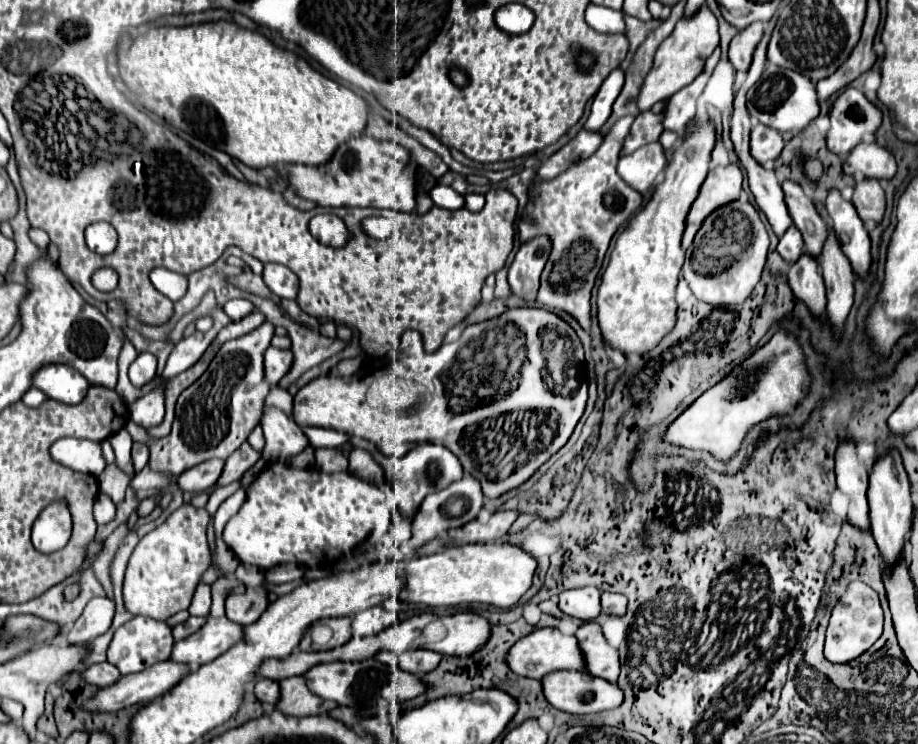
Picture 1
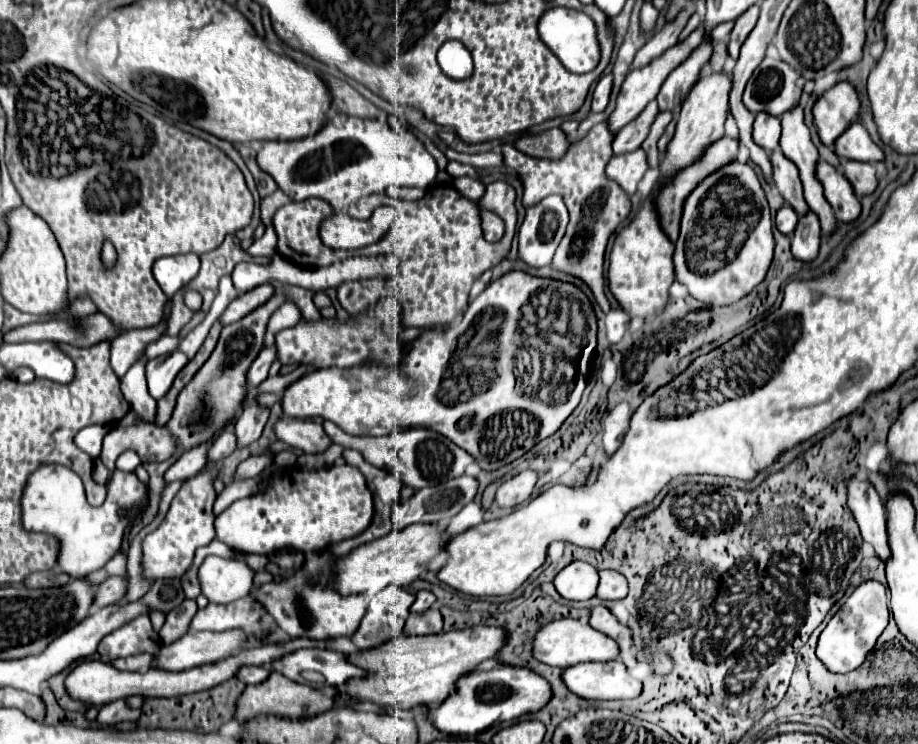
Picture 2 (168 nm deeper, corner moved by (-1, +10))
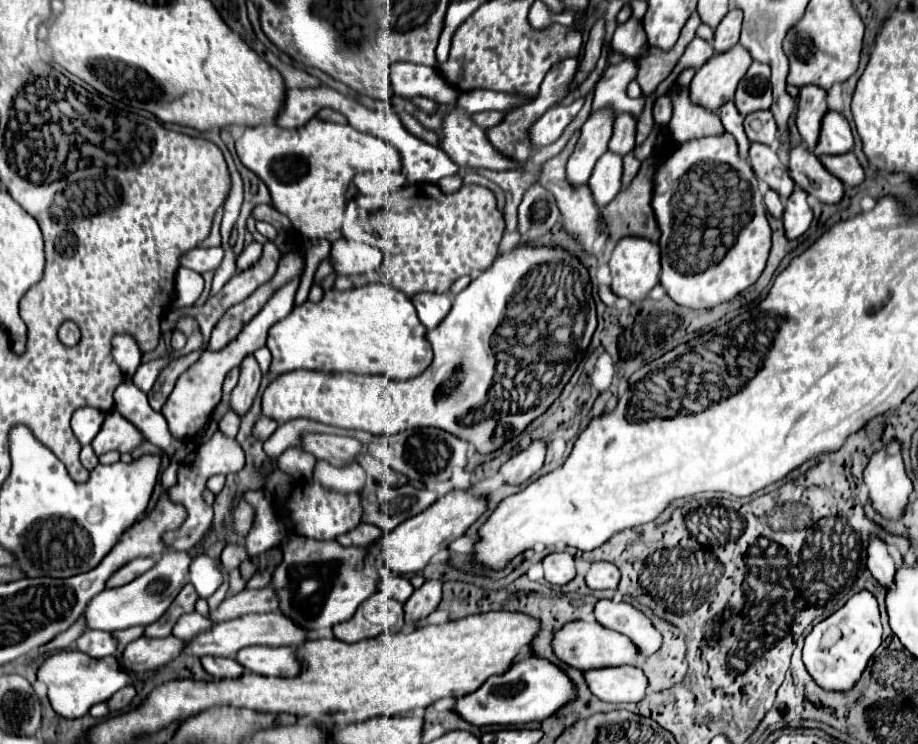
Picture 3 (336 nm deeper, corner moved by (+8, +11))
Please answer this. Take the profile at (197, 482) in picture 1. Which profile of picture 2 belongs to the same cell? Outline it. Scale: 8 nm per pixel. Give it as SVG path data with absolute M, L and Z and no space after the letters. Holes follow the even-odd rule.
M228 430L228 434L220 434L220 438L216 438L216 442L210 444L208 448L208 462L220 462L224 458L228 458L232 452L236 450L236 436L234 432Z

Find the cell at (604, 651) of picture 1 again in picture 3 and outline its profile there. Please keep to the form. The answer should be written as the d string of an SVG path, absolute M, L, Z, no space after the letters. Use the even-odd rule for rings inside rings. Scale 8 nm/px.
M601 599L595 605L595 617L603 627L631 637L647 655L655 653L663 643L663 635L653 627L651 619L631 603Z

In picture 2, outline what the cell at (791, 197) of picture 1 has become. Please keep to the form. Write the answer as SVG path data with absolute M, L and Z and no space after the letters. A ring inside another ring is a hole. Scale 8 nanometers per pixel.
M774 152L772 154L772 178L774 178L774 184L778 188L778 192L782 194L782 198L794 208L794 212L798 216L804 216L808 214L808 204L804 202L804 194L802 194L802 182L798 178L798 170L796 166L784 158L782 152Z

